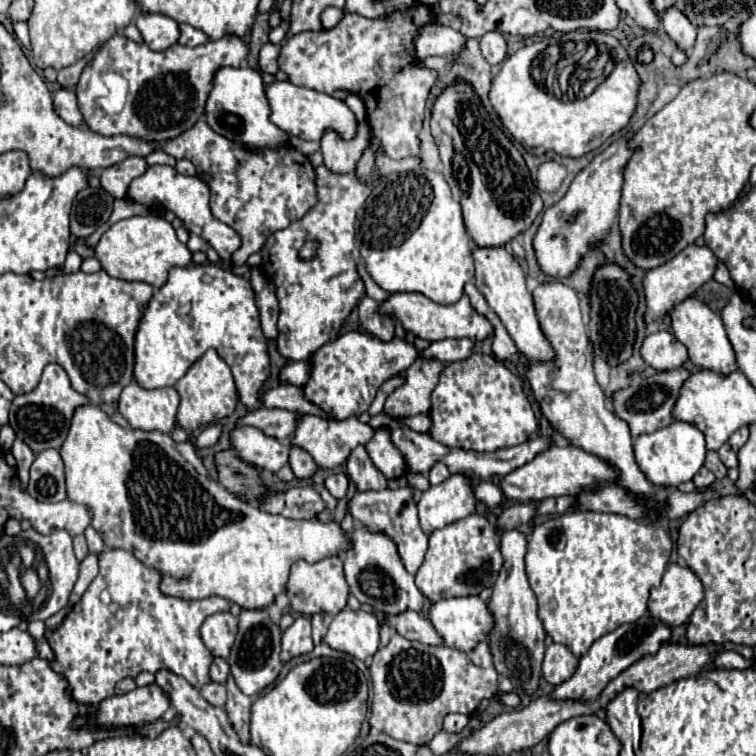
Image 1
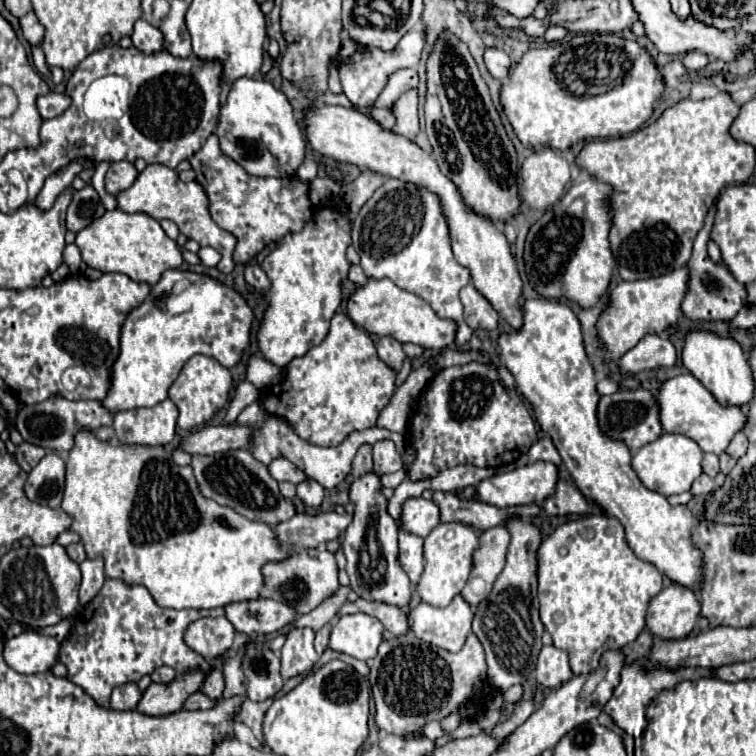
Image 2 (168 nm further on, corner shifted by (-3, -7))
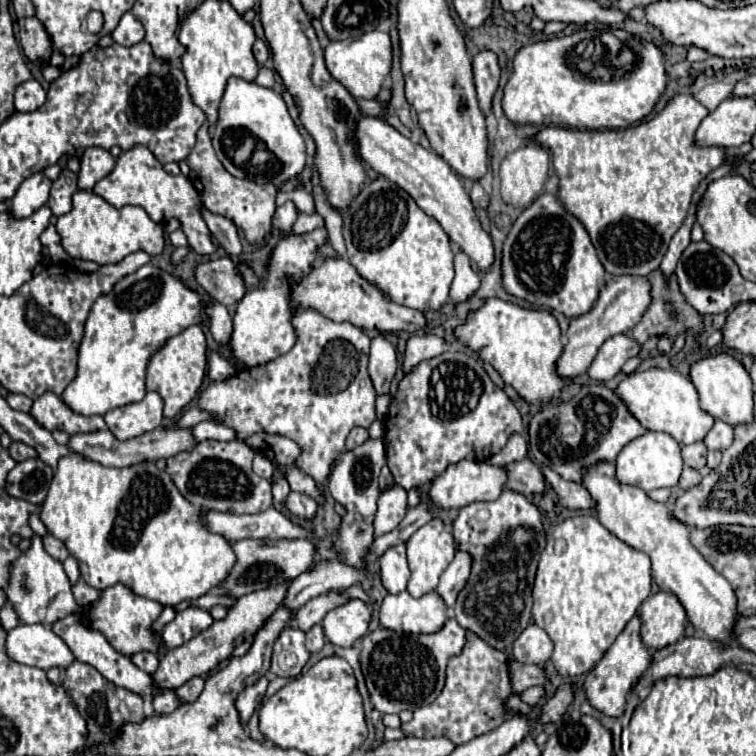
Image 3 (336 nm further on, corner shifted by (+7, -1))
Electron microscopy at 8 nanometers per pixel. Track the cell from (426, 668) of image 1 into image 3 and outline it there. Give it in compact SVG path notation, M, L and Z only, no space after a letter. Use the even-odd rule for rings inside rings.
M454 617L442 631L432 635L398 635L390 629L376 629L360 641L360 667L366 679L370 701L382 715L398 715L404 709L418 709L434 703L446 681L446 665L466 645L466 629Z

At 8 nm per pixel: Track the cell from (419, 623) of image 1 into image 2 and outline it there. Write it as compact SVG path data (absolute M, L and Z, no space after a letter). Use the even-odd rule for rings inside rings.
M358 597L356 601L346 601L336 617L342 617L342 615L348 615L348 613L366 613L366 615L372 615L376 619L382 621L382 625L394 633L394 635L404 635L408 633L408 619L406 615L402 613L400 607L394 607L394 605L388 605L388 603L380 603L380 601L368 601L368 599L362 599Z

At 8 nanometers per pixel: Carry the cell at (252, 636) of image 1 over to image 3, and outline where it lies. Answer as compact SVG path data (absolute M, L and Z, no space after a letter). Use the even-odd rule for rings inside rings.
M262 677L256 683L252 683L250 687L246 687L246 689L240 691L238 701L236 701L236 707L238 707L238 713L240 713L242 723L248 723L248 719L254 713L254 709L262 703L264 693L266 693L266 687L268 687L268 679Z

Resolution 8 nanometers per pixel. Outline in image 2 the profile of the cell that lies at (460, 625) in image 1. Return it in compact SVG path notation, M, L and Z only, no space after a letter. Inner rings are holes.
M456 595L448 607L432 607L428 603L416 605L410 615L410 631L440 649L460 651L472 625L470 605Z

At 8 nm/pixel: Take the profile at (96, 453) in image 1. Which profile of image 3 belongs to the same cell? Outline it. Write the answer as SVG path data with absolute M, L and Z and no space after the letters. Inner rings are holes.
M68 453L64 455L60 461L58 461L58 469L56 469L56 475L50 483L50 489L48 489L48 497L44 501L44 507L42 507L42 513L40 513L40 519L42 523L46 525L46 529L62 539L70 551L72 557L78 559L78 565L80 565L80 575L82 579L92 585L94 589L102 591L106 587L112 587L116 583L124 583L128 585L136 595L140 597L146 597L146 599L152 599L160 605L176 605L184 599L198 599L202 595L206 595L210 589L218 587L220 583L226 581L226 575L230 575L230 567L234 567L234 549L230 547L230 541L224 537L224 535L218 535L218 533L212 533L208 527L206 527L206 509L204 507L198 507L194 503L190 503L188 499L184 499L184 495L178 491L178 487L174 487L174 481L170 479L170 475L166 471L158 471L154 461L142 461L142 463L136 463L136 465L130 465L126 469L108 469L108 467L102 467L100 463L94 463L90 459L86 459L84 455L78 455L78 453Z

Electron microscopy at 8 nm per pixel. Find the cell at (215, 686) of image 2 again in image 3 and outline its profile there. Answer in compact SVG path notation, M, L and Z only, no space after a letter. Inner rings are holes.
M194 677L188 683L184 683L182 687L178 687L176 695L180 697L182 703L190 703L190 701L194 701L200 695L202 687L204 687L204 679L202 677Z

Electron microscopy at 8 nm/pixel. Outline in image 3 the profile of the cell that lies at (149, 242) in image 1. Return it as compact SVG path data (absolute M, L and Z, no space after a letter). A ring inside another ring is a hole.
M76 191L72 201L74 201L72 211L58 217L58 223L56 223L58 235L62 237L62 247L70 257L84 259L84 261L94 261L98 265L110 265L110 263L120 263L126 255L130 255L134 251L146 251L152 257L162 253L162 249L164 249L164 229L162 229L160 223L154 223L142 207L126 205L126 207L116 209L114 205L106 203L102 197L98 197L92 191Z

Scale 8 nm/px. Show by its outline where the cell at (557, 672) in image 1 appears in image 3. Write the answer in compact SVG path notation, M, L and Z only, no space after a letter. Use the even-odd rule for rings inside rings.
M528 625L514 641L514 657L526 665L546 665L552 657L554 643L538 625Z

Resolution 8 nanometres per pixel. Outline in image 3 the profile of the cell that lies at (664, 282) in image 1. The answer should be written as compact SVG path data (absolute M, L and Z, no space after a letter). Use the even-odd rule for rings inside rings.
M622 275L622 277L608 277L606 285L600 289L598 299L594 303L594 307L580 315L574 317L570 321L568 333L566 333L566 347L564 347L564 355L558 361L558 375L562 377L580 377L588 371L590 363L594 361L594 355L598 353L598 347L602 347L602 343L618 333L628 333L638 319L642 319L642 315L646 313L646 307L650 307L650 281L646 277L630 277L630 275Z

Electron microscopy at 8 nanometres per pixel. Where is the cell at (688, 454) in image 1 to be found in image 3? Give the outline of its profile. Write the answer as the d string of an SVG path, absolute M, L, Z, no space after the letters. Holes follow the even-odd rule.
M648 431L638 439L632 439L616 457L616 477L620 483L636 485L644 491L652 491L658 487L676 487L680 473L684 469L680 443L666 433Z

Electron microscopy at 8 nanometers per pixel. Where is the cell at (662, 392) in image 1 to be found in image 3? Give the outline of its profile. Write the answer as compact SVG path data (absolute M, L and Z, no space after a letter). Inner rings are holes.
M592 383L584 385L570 401L554 403L534 415L528 453L530 459L550 465L564 479L580 481L582 469L598 461L614 461L626 443L644 433L646 429L630 415L630 409L614 389L608 389L604 383Z

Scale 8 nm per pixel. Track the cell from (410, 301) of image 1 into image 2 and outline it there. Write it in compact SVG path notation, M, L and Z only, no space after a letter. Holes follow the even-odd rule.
M368 277L366 285L356 287L356 291L348 297L346 313L358 327L366 329L368 333L378 337L390 335L400 343L416 343L432 351L446 349L456 339L456 325L452 321L440 319L424 299L396 287L390 279Z

